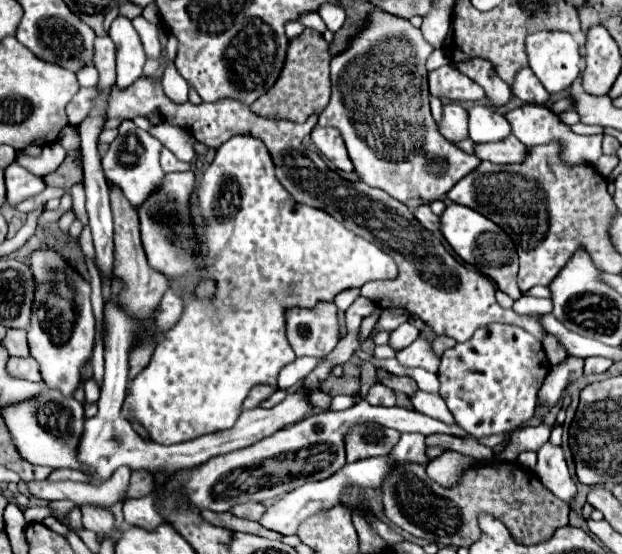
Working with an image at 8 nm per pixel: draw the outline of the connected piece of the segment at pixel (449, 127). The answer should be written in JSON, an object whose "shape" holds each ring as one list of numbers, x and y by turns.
{"shape":[[444,104,444,122,438,124,444,138,458,144,468,138,468,112,460,104]]}

